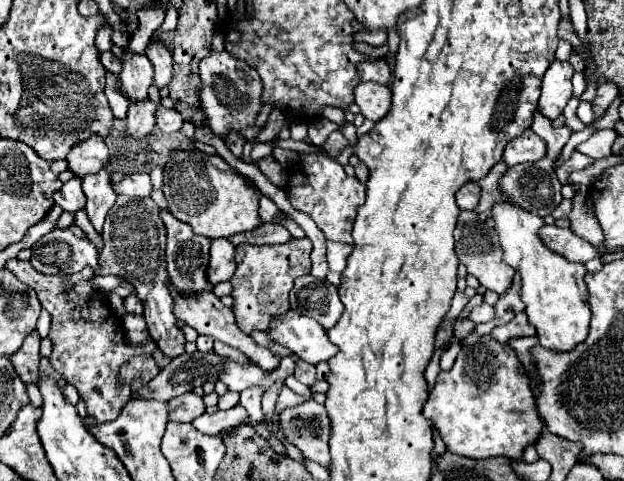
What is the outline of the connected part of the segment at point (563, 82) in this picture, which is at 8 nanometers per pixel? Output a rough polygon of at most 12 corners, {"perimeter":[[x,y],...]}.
{"perimeter":[[555,61],[541,83],[539,111],[555,119],[571,97],[573,67]]}

